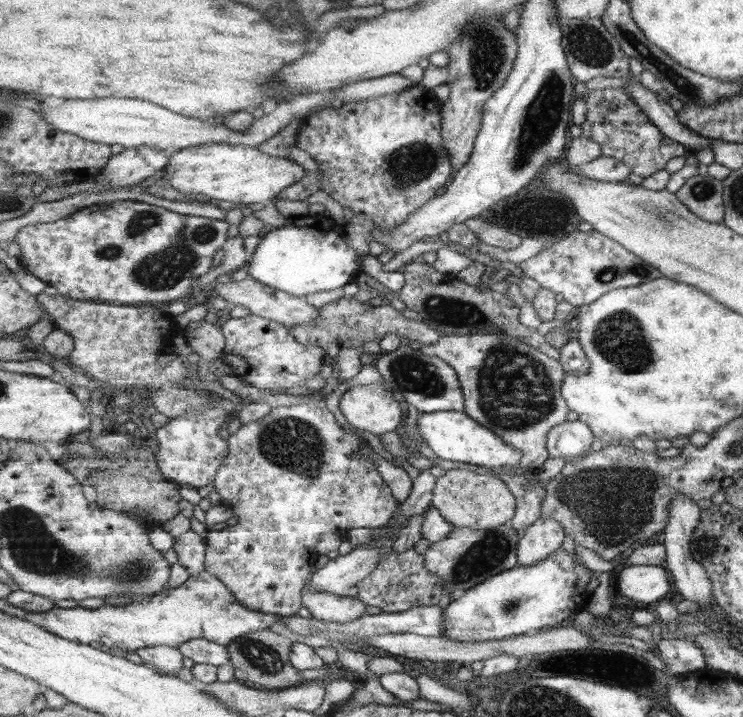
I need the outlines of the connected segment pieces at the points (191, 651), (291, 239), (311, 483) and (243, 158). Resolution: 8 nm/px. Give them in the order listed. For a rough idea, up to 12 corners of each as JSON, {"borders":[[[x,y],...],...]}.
{"borders":[[[193,639],[179,648],[197,664],[231,664],[227,646]],[[322,213],[267,233],[249,274],[305,298],[355,282],[367,255]],[[338,381],[242,423],[213,490],[207,571],[249,610],[299,614],[317,538],[399,509]],[[259,147],[176,151],[163,177],[226,206],[268,204],[307,172]]]}

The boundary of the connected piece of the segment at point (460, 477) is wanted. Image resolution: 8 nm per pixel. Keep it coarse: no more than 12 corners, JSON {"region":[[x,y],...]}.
{"region":[[449,469],[432,506],[457,529],[511,522],[518,499],[491,472]]}

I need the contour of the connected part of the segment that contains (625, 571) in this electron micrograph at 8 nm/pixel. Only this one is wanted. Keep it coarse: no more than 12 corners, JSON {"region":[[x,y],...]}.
{"region":[[627,565],[616,592],[650,605],[668,598],[665,565]]}

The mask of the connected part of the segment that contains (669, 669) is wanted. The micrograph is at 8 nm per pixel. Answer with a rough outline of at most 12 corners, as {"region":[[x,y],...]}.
{"region":[[693,639],[656,645],[668,677],[708,666]]}

